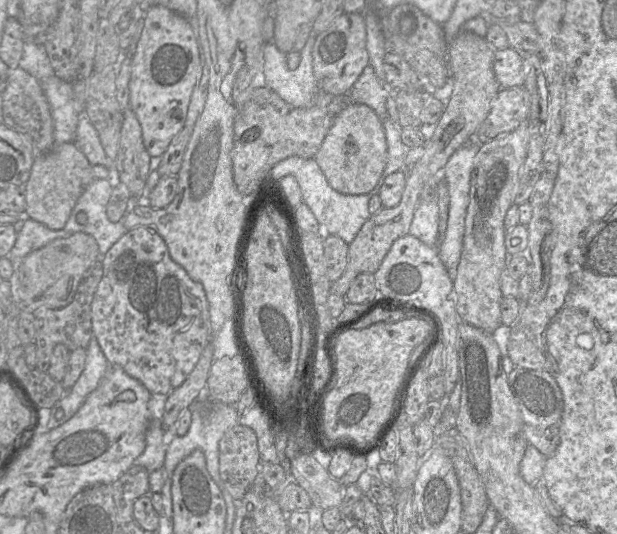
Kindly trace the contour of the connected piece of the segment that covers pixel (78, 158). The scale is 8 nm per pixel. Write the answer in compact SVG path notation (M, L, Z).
M74 142L56 143L42 154L36 154L25 187L24 216L44 224L51 230L62 229L79 197L94 179L92 166Z

